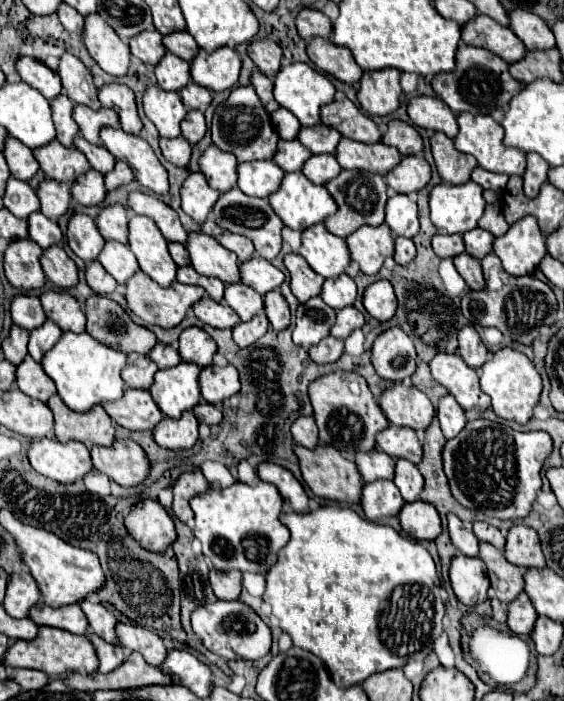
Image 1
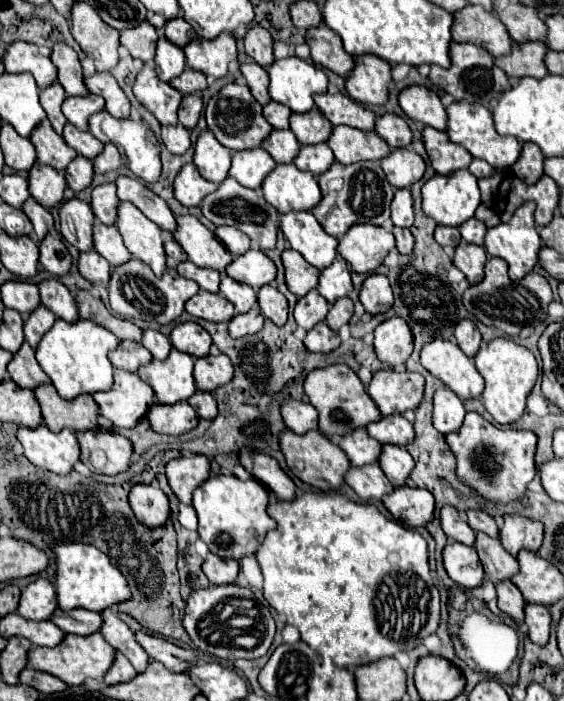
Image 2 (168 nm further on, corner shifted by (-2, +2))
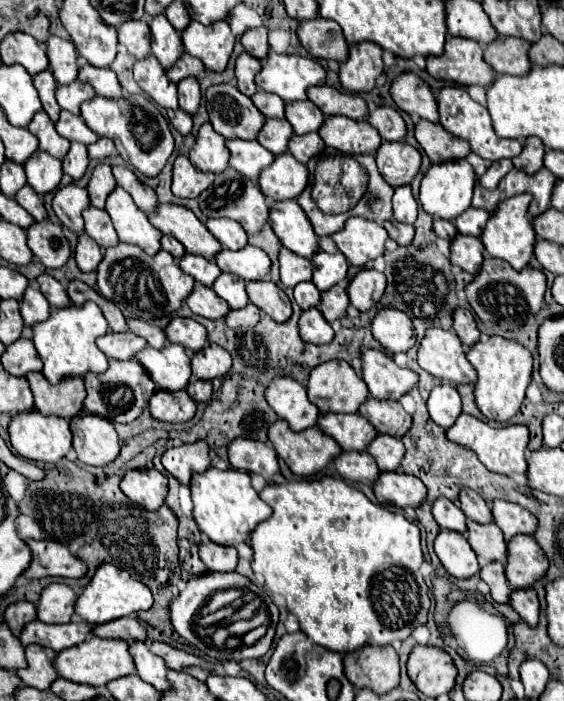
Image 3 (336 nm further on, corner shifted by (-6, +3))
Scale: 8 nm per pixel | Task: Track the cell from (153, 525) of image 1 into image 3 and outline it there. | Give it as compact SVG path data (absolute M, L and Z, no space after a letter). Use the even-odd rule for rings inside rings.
M144 469L144 471L128 471L120 483L120 489L126 497L130 497L134 503L140 503L142 507L156 511L166 495L168 495L168 479L158 469Z

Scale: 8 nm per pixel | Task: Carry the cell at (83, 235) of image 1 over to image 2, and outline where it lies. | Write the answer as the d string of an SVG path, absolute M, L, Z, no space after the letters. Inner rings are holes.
M72 198L60 206L62 236L80 252L92 250L92 222L96 220L90 204Z

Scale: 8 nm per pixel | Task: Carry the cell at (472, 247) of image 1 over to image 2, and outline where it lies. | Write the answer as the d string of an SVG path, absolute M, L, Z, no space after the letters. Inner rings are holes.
M470 218L468 222L464 222L460 226L460 234L466 242L470 244L478 244L478 246L484 246L484 236L486 236L486 226L476 220L476 218Z

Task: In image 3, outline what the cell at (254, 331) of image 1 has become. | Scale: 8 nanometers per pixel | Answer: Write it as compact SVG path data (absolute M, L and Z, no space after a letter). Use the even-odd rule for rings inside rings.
M248 303L246 307L238 309L238 311L228 311L228 315L224 317L226 325L232 329L240 329L240 327L254 327L260 319L260 309L252 303Z

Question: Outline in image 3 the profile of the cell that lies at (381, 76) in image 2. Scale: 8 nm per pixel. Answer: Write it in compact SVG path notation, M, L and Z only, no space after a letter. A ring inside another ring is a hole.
M360 43L360 47L350 47L348 59L340 63L340 83L352 93L370 91L376 85L376 77L384 71L382 51L376 43Z

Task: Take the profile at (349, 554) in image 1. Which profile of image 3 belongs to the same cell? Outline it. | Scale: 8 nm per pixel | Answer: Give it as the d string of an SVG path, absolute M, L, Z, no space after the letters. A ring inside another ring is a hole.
M322 477L318 481L286 481L286 483L270 483L260 491L260 499L272 507L272 515L268 521L262 521L254 527L250 535L250 547L252 547L252 571L262 573L266 587L274 595L282 595L286 599L286 607L292 615L298 617L300 629L308 635L308 639L320 647L326 647L336 653L348 653L356 651L364 645L390 645L392 641L404 641L410 637L412 629L426 623L426 615L430 609L430 589L424 583L424 577L420 573L420 565L424 563L422 549L420 549L420 531L414 523L406 521L402 513L394 513L382 505L372 503L360 489L348 485L342 479L334 477Z

